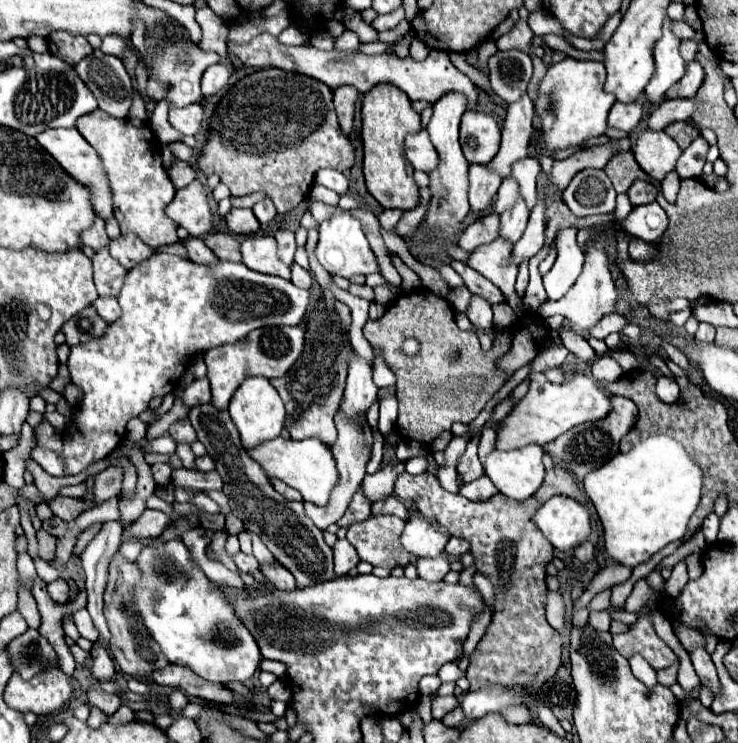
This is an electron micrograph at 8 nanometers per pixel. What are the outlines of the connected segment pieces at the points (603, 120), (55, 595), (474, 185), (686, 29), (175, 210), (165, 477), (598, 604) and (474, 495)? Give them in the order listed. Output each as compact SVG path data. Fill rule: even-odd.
M565 58L549 66L537 90L537 114L541 118L541 140L547 150L565 150L579 146L587 138L597 138L607 130L607 114L615 104L615 96L603 90L605 66L603 62Z
M53 580L53 582L49 582L47 584L47 590L49 590L51 598L55 602L59 602L59 604L65 604L67 598L69 598L69 586L67 586L65 580Z
M473 164L469 168L469 204L471 212L481 212L491 206L497 190L501 186L501 178L489 170L487 166Z
M673 20L673 32L677 32L677 36L681 36L681 40L689 40L695 36L695 30L683 20Z
M193 180L189 186L179 190L171 204L167 204L165 214L177 224L183 226L189 236L203 238L211 230L211 210L207 204L207 190L199 180Z
M153 464L151 466L153 470L153 480L155 480L155 486L161 488L161 486L167 486L171 482L171 466L169 464Z
M611 588L600 592L591 600L588 609L590 612L593 611L603 611L610 607L610 597L611 597Z
M483 474L481 478L469 482L469 484L463 484L459 488L459 494L469 498L469 500L489 500L491 496L497 494L497 488L493 486L493 482Z

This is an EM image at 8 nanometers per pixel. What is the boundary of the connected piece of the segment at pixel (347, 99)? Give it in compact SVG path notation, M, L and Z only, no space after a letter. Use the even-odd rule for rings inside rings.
M339 86L333 92L333 100L335 100L335 108L337 108L337 118L341 124L341 132L345 132L345 136L349 136L351 126L353 126L353 110L355 110L355 100L359 96L359 92L353 86Z

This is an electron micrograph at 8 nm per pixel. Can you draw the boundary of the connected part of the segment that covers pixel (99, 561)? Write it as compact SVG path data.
M105 522L99 534L89 542L85 552L81 554L83 570L85 570L85 590L89 596L87 610L99 630L99 640L109 644L109 628L103 616L103 590L107 582L107 566L111 556L119 550L123 526L119 522Z

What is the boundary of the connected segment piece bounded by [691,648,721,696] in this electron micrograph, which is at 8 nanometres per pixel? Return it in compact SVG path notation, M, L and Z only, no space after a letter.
M695 648L691 654L691 662L695 666L695 672L697 672L701 684L707 686L713 692L713 696L717 696L721 692L721 684L717 678L717 670L711 662L711 656L705 652L705 648Z

